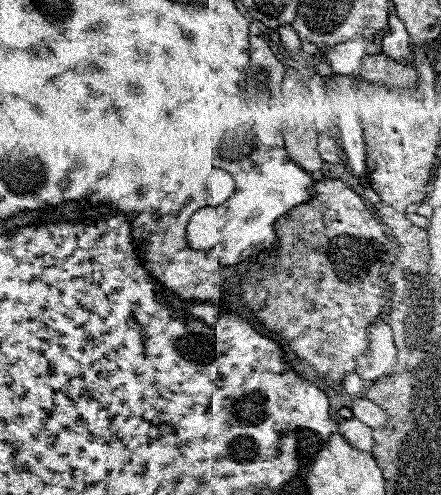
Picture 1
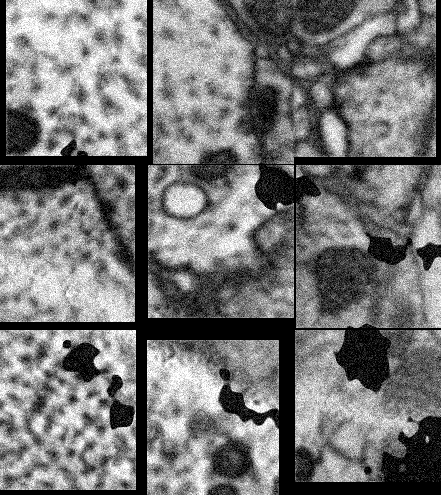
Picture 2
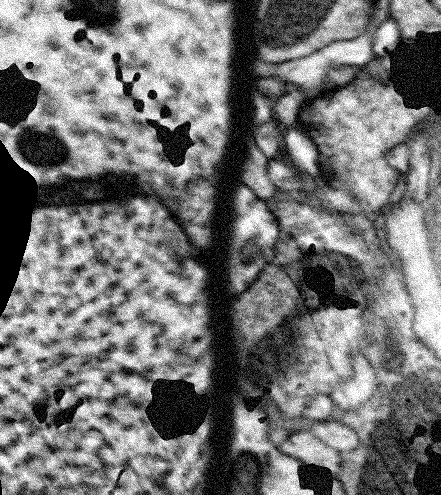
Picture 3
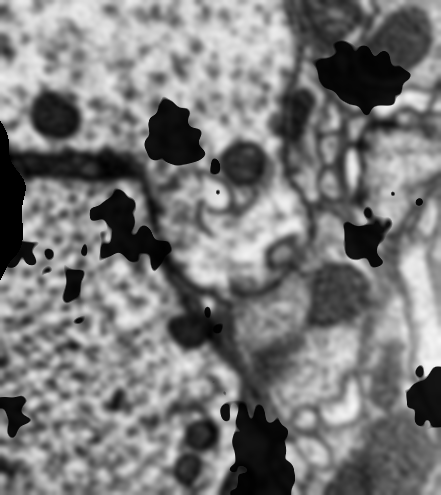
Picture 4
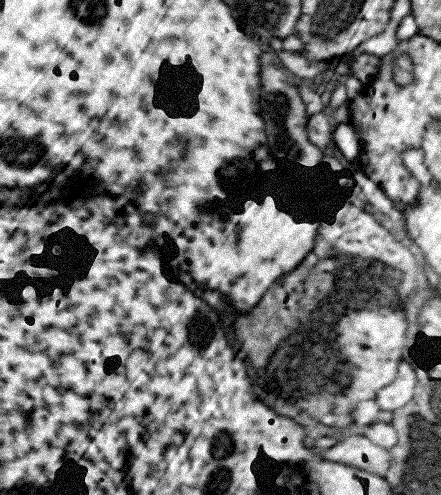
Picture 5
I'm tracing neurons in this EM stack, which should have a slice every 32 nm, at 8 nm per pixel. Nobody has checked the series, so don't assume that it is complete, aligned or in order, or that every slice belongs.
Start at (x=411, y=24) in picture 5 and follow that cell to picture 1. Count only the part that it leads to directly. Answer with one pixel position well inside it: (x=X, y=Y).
(x=397, y=44)

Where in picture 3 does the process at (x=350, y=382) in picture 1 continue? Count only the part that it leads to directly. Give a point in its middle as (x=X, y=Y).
(x=319, y=410)

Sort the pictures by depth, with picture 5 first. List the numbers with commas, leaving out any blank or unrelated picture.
5, 3, 4, 2, 1

